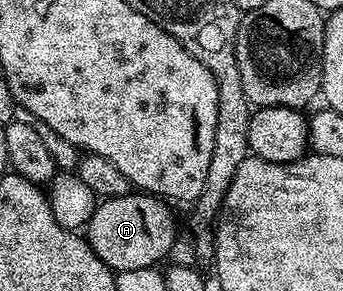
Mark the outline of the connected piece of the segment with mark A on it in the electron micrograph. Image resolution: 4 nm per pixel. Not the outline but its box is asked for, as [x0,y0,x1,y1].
[87,193,177,273]

